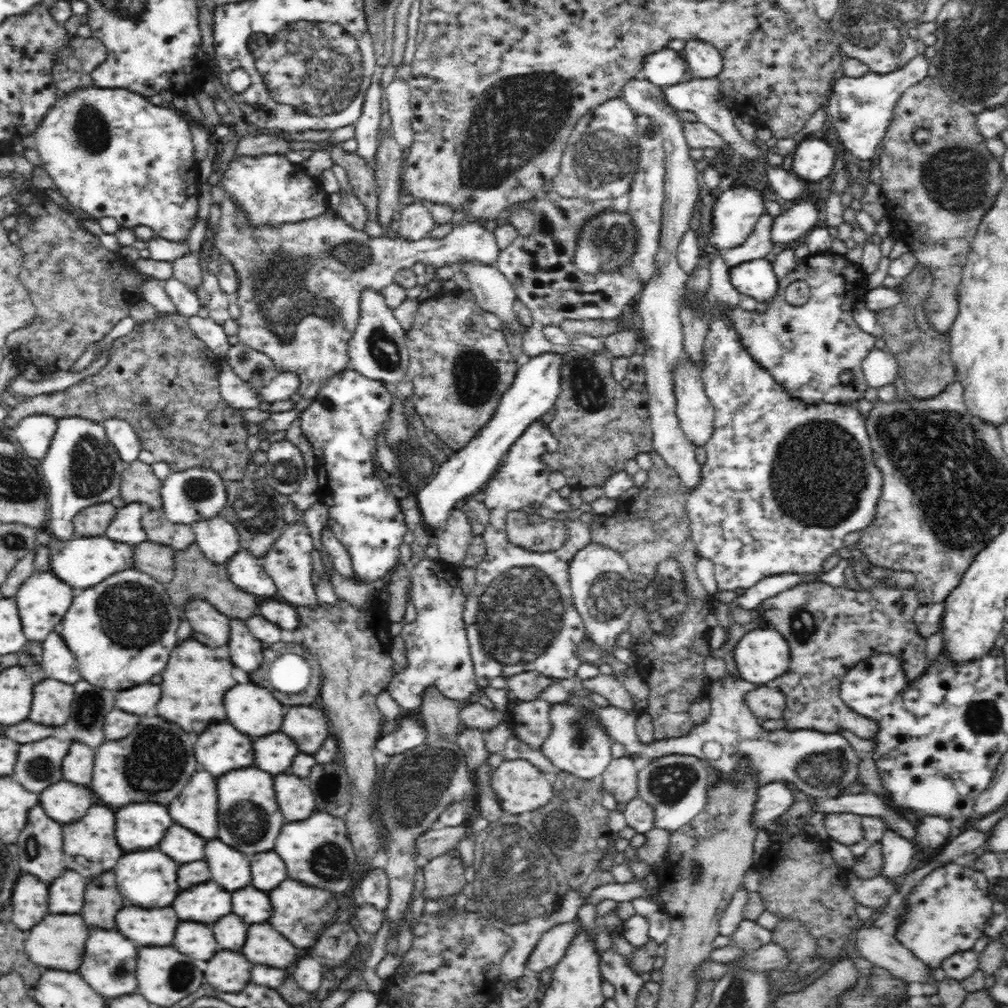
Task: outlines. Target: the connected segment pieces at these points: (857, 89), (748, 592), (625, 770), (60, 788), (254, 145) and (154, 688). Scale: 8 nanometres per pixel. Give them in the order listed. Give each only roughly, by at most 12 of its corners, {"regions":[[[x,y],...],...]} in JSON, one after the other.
{"regions":[[[931,52],[888,74],[834,82],[824,109],[848,152],[870,160]],[[807,574],[767,576],[745,589],[733,604],[759,609],[764,599],[791,584],[807,583]],[[631,756],[613,758],[599,778],[619,804],[639,796]],[[58,781],[39,792],[44,812],[74,822],[92,806],[86,786]],[[246,135],[240,155],[292,155],[291,141],[279,136]],[[158,684],[116,694],[116,708],[146,714],[160,700]]]}

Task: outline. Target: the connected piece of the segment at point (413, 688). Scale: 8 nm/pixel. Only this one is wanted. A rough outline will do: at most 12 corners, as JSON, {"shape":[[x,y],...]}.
{"shape":[[454,564],[410,570],[418,616],[402,628],[408,666],[387,687],[418,714],[428,689],[478,690]]}

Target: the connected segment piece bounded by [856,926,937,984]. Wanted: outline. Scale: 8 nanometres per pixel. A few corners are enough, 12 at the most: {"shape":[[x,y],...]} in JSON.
{"shape":[[861,928],[861,956],[910,983],[937,983],[930,966],[884,928]]}

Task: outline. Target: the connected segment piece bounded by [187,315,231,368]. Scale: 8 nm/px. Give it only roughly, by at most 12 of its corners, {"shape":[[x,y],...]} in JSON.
{"shape":[[188,316],[188,325],[210,349],[218,368],[227,362],[228,335],[212,318]]}

